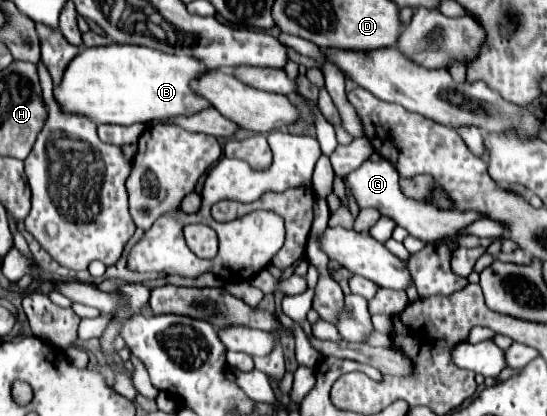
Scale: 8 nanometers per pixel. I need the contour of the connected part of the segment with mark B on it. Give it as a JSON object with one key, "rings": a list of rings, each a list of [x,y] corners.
{"rings":[[[107,44],[85,48],[67,66],[61,82],[53,86],[55,102],[65,114],[81,114],[97,124],[135,124],[189,116],[209,108],[205,98],[191,92],[189,82],[207,68],[191,56],[175,56],[145,46]]]}

